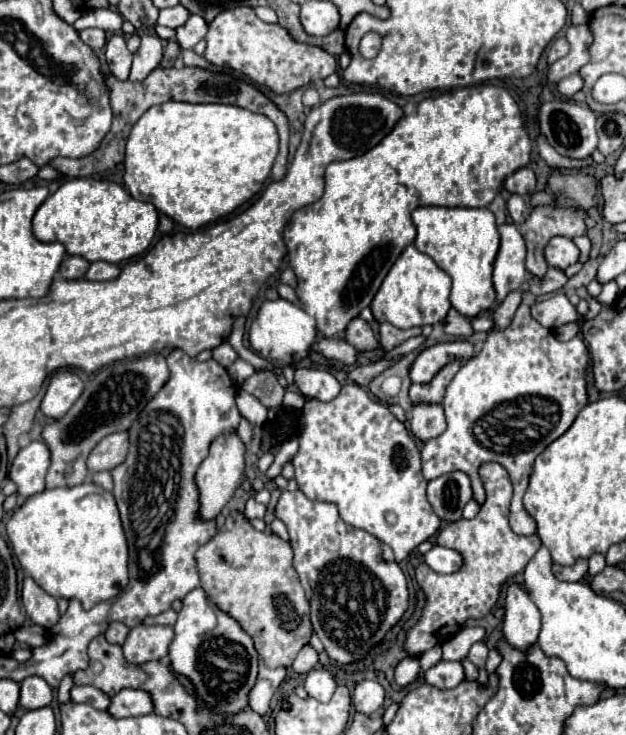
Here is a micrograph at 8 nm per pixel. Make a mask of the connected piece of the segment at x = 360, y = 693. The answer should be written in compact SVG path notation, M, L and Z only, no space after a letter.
M362 680L352 692L352 704L362 714L374 714L384 704L384 688L376 680Z

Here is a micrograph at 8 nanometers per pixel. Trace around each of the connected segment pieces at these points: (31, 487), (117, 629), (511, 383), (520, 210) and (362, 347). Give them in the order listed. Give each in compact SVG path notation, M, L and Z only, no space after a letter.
M40 440L30 442L26 448L18 452L10 470L10 478L18 486L20 498L30 498L44 490L48 466L50 466L50 450Z
M112 622L110 626L108 626L108 630L104 632L104 636L106 636L106 640L110 642L110 644L122 644L124 640L126 640L126 634L128 634L128 626L124 626L122 622Z
M522 304L518 312L514 314L512 324L506 330L492 330L482 346L482 350L472 356L454 380L446 388L446 396L442 400L442 406L446 410L446 422L448 428L438 438L432 438L422 444L422 474L426 480L434 480L440 474L462 470L472 480L474 500L478 504L484 502L486 492L478 476L478 468L486 462L498 462L502 464L513 484L512 512L510 512L510 528L516 534L530 536L536 532L534 520L526 514L522 506L522 496L528 486L528 478L532 474L534 458L558 436L562 436L578 416L578 412L588 404L586 398L586 366L588 366L588 348L580 336L560 342L556 336L540 326L536 320L530 318L528 306Z
M516 194L510 196L510 200L508 200L508 212L510 212L510 216L512 216L512 220L516 224L522 224L528 218L528 214L530 214L524 198L522 196L516 196Z
M354 318L354 322L350 322L350 326L346 328L346 340L348 340L352 346L356 346L360 352L378 348L374 330L372 330L370 324L368 324L366 320L362 320L362 318Z

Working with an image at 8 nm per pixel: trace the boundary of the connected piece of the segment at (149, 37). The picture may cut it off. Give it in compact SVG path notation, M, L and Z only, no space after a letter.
M142 34L142 44L134 54L134 64L130 72L130 80L144 80L154 68L158 68L162 60L162 40L154 34Z

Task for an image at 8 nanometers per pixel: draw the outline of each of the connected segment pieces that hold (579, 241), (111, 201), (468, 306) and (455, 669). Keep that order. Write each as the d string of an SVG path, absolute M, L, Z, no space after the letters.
M586 234L584 236L576 236L574 238L574 244L580 248L580 262L586 262L588 260L588 254L590 254L590 246L592 246L590 238Z
M72 178L66 180L52 196L44 200L44 204L38 208L32 220L34 236L40 242L60 242L64 244L66 252L72 256L82 256L88 262L110 262L110 264L122 264L130 258L136 258L146 252L150 246L154 234L158 228L158 212L150 202L142 202L132 198L120 184L116 182L104 182L94 178Z
M422 206L412 212L412 220L418 230L414 246L428 254L452 278L452 306L468 318L490 310L496 302L492 268L500 248L500 234L496 230L494 214L488 208Z
M440 660L436 666L432 666L430 670L424 672L426 682L436 686L436 688L458 686L462 682L462 676L464 676L462 664L460 662L448 662L448 660Z

